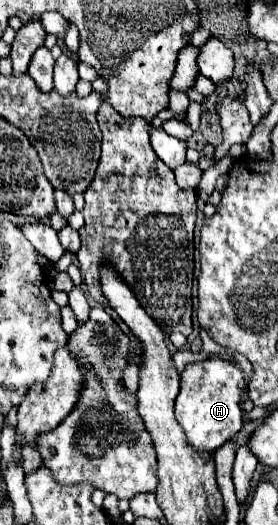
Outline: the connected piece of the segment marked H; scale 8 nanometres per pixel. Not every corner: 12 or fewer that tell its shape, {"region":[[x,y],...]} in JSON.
{"region":[[210,357],[180,375],[176,419],[198,451],[242,429],[242,369]]}

